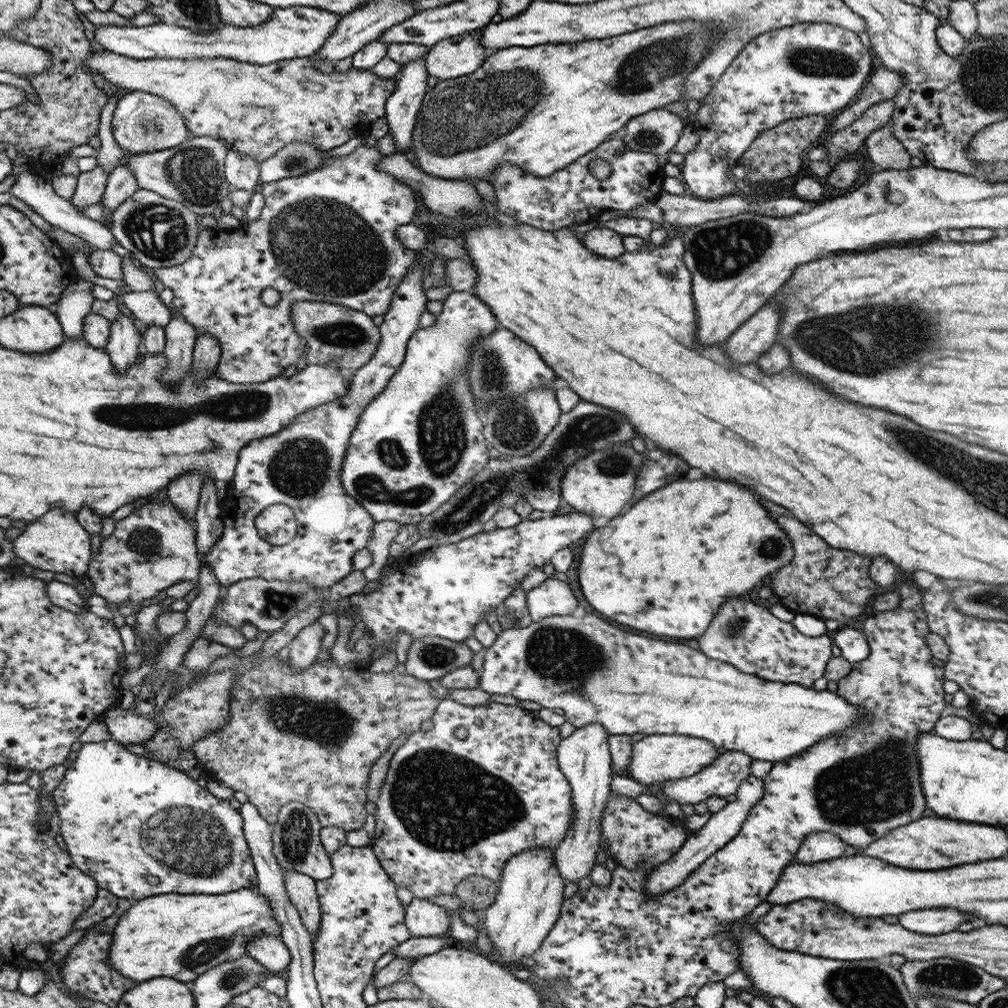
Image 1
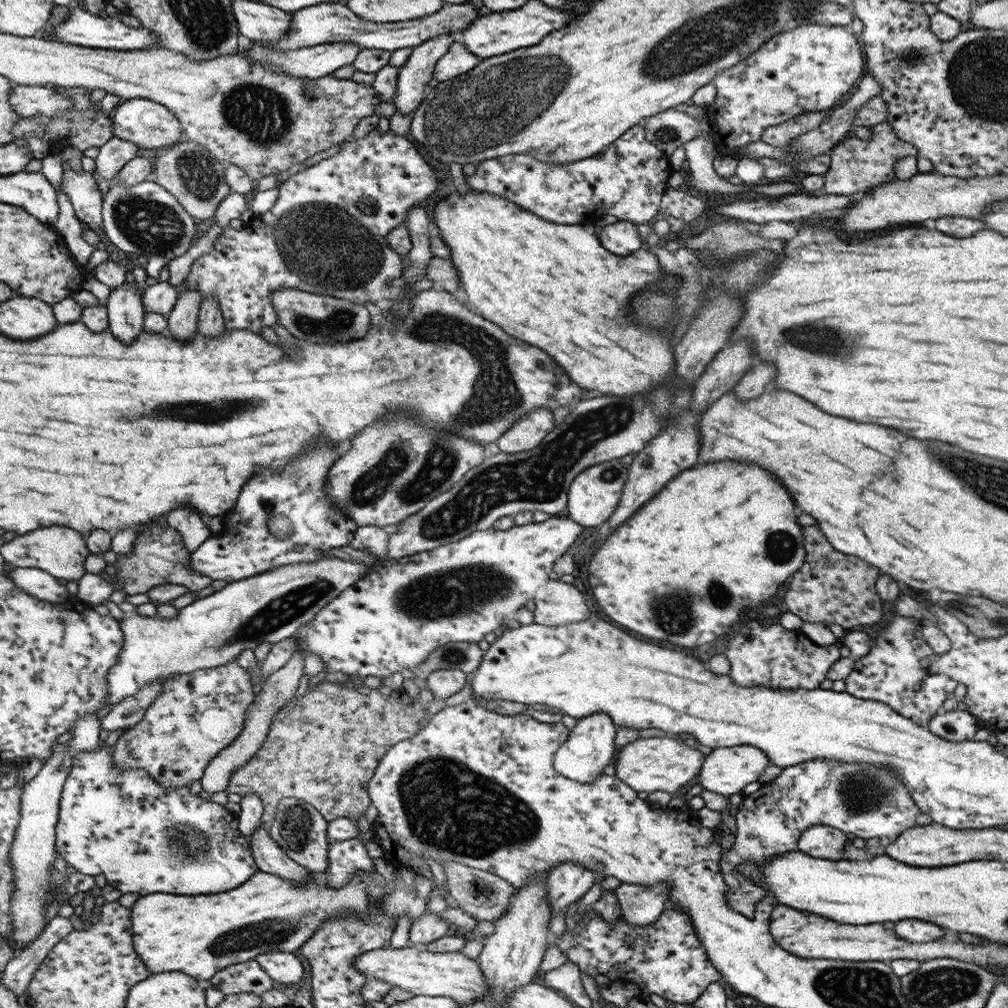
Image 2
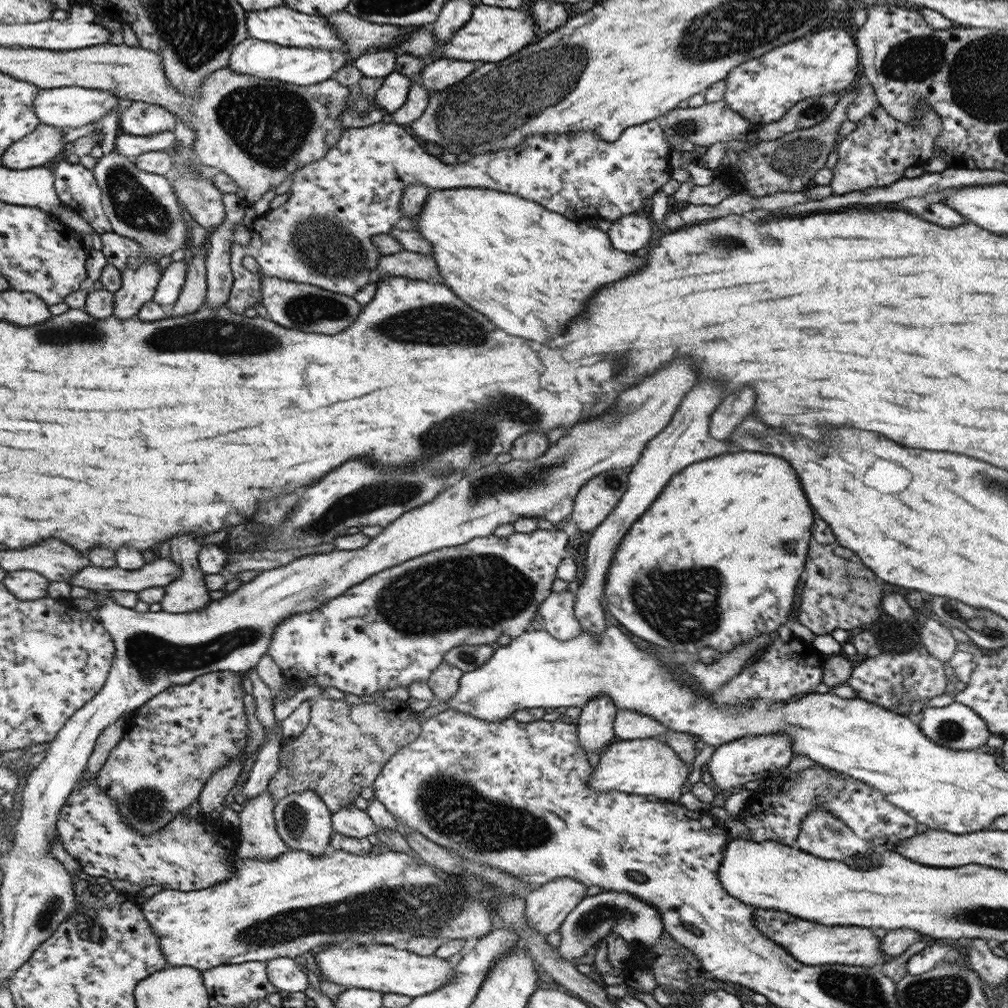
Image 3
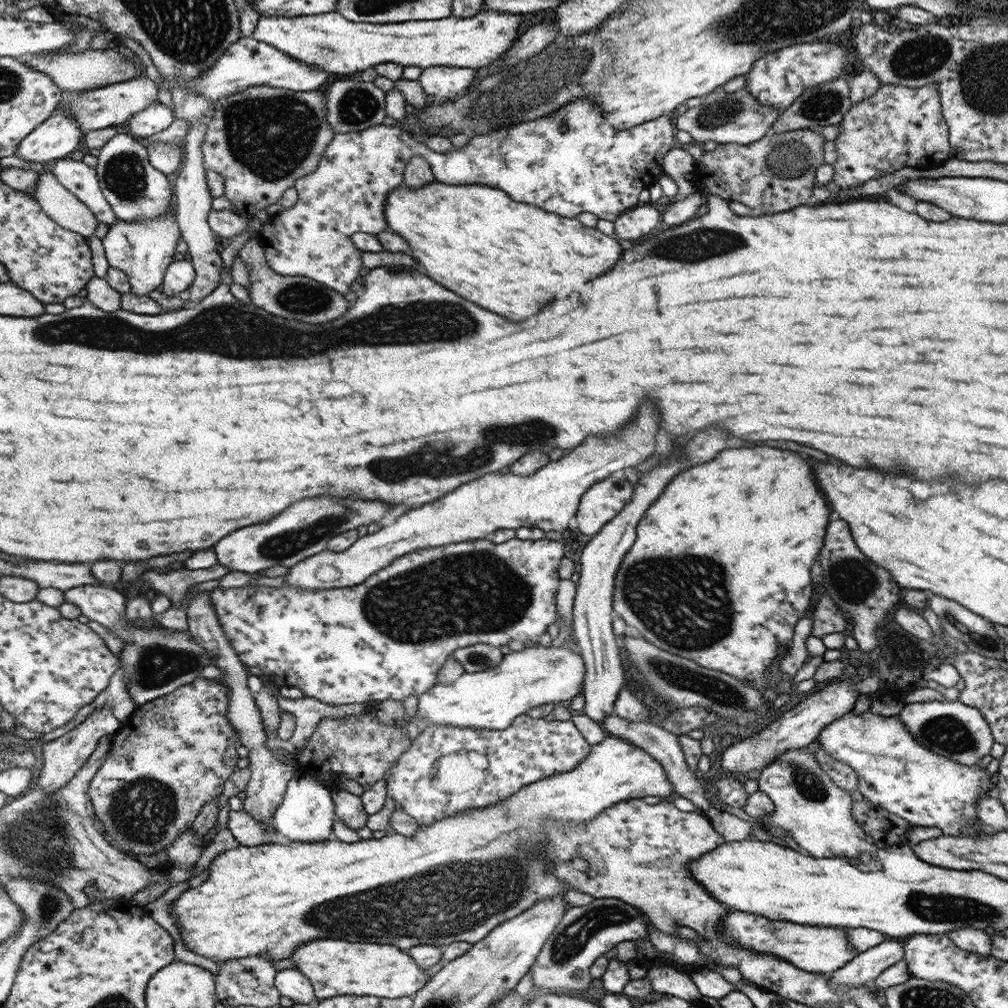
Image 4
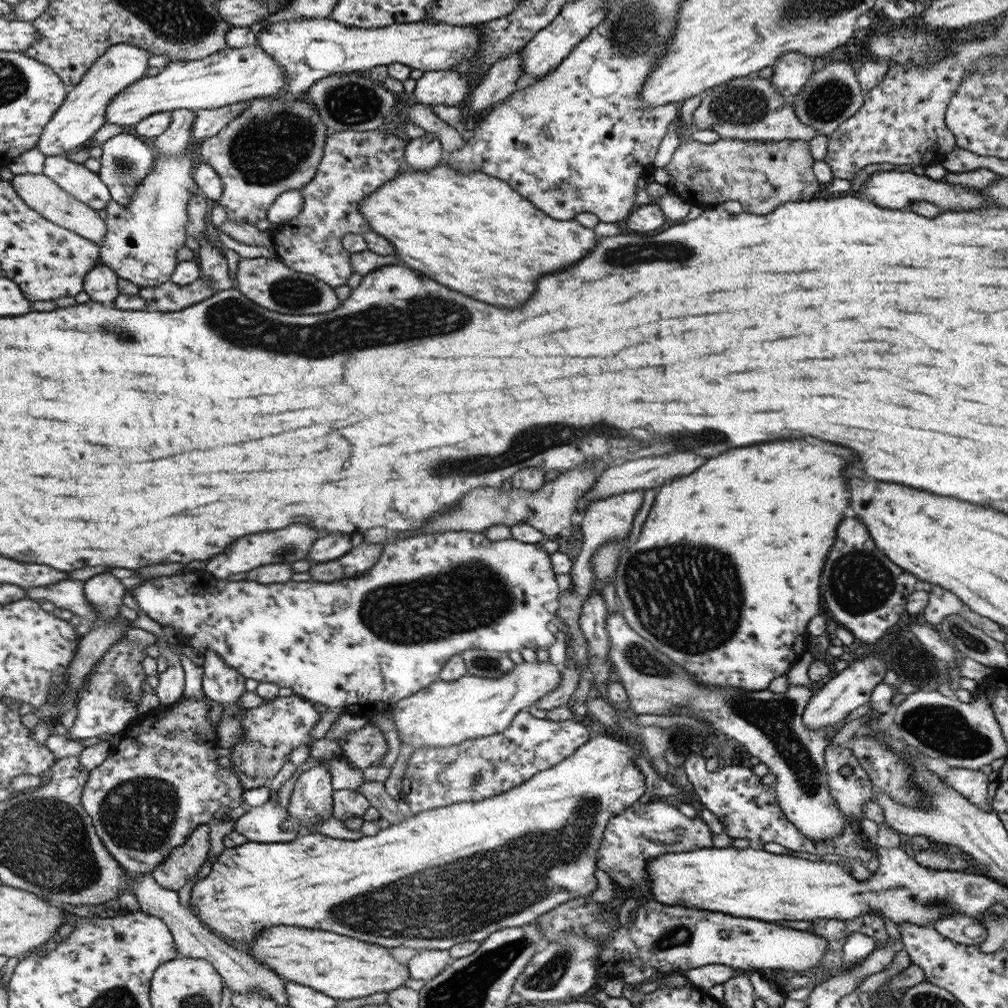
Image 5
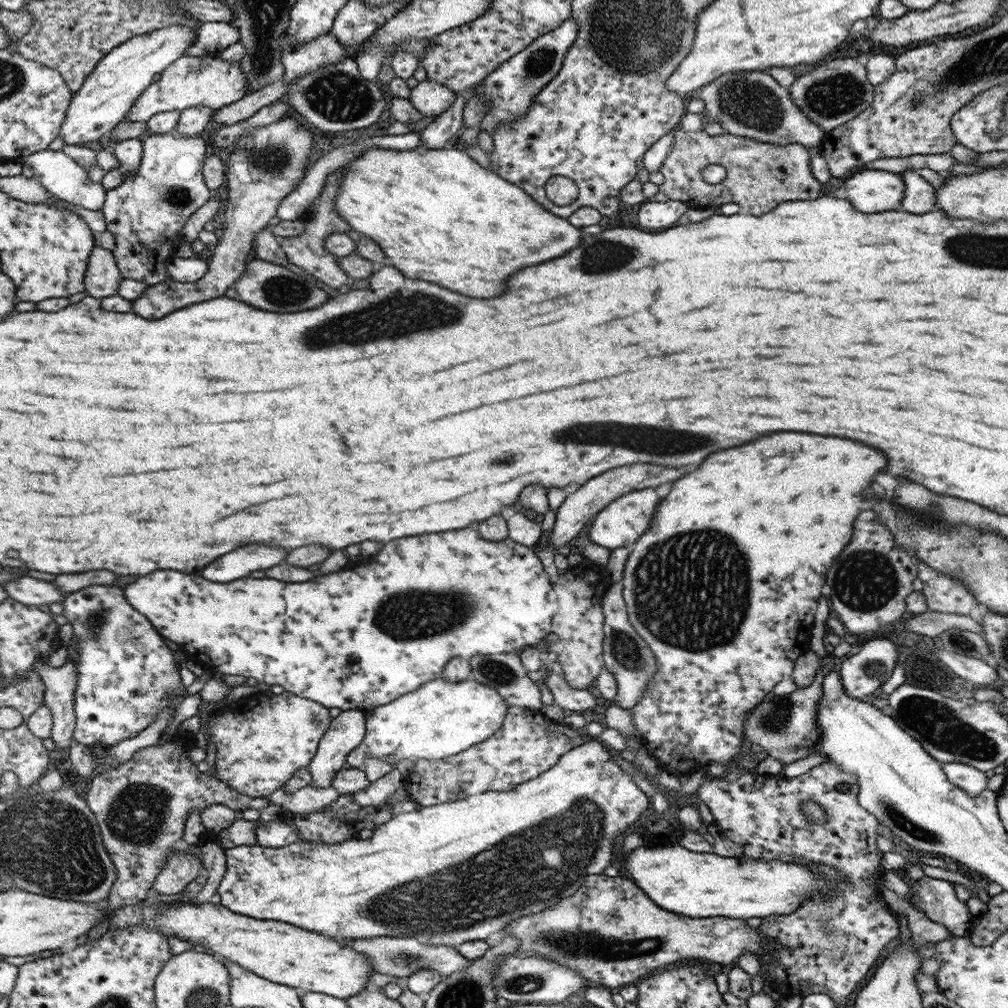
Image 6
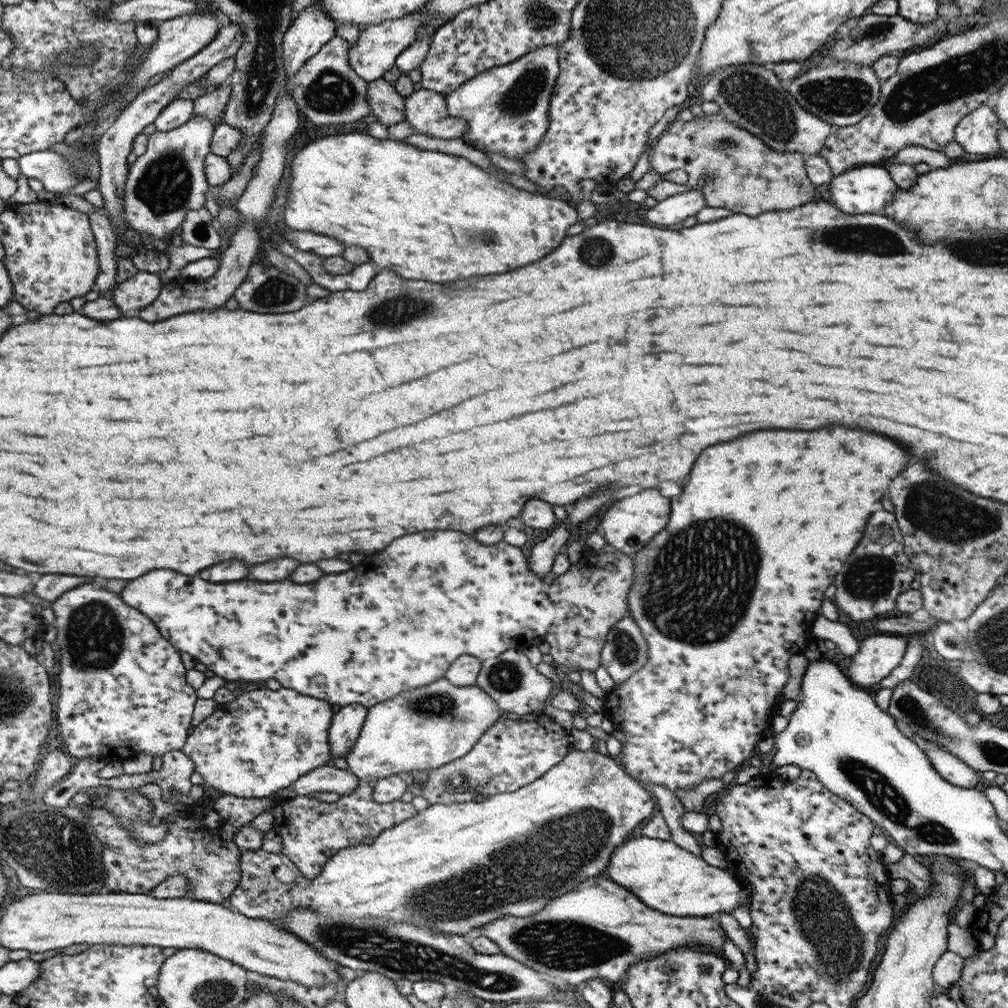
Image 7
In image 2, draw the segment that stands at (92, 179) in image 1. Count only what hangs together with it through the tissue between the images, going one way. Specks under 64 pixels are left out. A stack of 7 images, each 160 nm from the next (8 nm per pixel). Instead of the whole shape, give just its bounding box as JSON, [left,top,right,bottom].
[95,137,143,181]

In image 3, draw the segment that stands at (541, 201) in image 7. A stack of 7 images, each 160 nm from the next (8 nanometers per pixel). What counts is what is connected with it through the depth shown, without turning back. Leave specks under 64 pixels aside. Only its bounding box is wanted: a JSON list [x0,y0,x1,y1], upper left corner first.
[414,188,646,344]

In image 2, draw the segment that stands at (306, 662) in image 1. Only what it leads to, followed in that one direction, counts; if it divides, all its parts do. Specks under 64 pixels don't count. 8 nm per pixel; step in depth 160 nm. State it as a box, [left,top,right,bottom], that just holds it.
[200,651,304,794]

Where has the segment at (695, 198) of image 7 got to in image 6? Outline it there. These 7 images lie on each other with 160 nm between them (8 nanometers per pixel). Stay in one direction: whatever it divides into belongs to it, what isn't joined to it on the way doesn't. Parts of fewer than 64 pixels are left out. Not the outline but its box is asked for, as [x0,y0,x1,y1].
[638,199,690,231]

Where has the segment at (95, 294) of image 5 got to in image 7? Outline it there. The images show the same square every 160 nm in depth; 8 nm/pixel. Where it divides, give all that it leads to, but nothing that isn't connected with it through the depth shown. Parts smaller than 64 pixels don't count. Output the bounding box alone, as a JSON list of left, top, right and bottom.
[90,205,118,293]

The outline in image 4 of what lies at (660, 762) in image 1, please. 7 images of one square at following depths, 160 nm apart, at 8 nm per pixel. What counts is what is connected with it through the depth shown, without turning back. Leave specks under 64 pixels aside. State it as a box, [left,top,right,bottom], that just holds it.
[170,737,673,963]

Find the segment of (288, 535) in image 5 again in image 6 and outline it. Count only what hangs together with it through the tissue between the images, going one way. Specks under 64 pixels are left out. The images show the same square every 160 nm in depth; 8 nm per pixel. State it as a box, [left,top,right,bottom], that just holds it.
[202,546,286,582]

